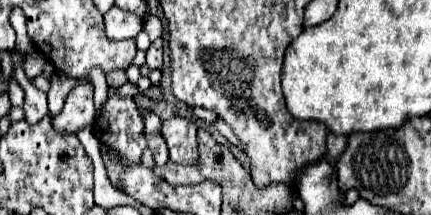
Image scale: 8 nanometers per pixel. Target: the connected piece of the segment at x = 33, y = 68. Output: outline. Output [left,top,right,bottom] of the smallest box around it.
[24,52,46,80]

